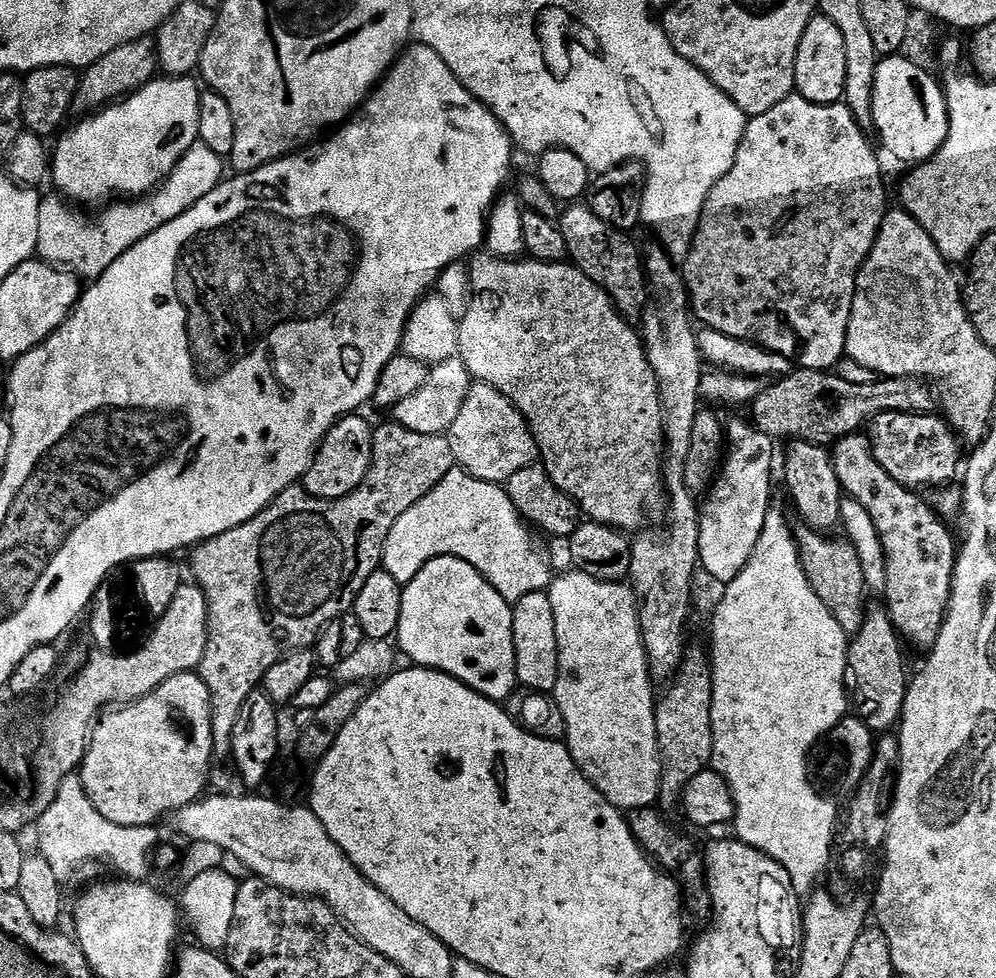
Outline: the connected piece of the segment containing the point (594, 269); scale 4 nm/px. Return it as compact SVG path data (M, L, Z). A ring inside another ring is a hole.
M576 202L561 211L558 221L562 238L566 238L568 260L590 278L612 300L617 312L629 322L636 322L643 317L650 299L650 290L646 285L642 252L631 239L629 233L620 232L614 226L602 222L583 203Z

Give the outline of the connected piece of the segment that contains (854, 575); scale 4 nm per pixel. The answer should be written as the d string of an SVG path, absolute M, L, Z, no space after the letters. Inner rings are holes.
M807 526L797 527L795 533L800 561L814 594L822 598L826 610L830 610L834 622L842 626L845 634L850 638L855 636L862 630L866 611L866 603L864 604L866 589L857 550L847 538L828 540L832 538Z

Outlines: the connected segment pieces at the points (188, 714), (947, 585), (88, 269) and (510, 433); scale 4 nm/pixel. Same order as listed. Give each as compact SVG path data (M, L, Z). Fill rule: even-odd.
M183 672L158 686L149 696L144 696L136 700L133 704L125 704L117 707L115 710L108 710L99 717L98 723L93 727L92 738L88 742L88 749L84 755L84 760L80 763L78 775L90 802L94 802L94 810L106 818L106 822L114 822L114 826L126 826L137 830L148 830L159 822L163 816L171 817L173 814L180 812L188 804L195 804L197 800L205 795L204 787L208 784L208 775L212 772L212 760L214 753L212 750L212 699L210 690L206 682L196 672Z
M864 434L843 436L836 441L831 449L834 462L834 474L838 474L838 482L844 489L846 496L864 506L870 512L871 521L878 530L882 549L886 558L886 590L883 599L886 601L888 617L892 625L909 645L916 648L931 650L942 634L944 619L948 616L948 604L952 597L952 580L956 569L957 541L952 541L948 528L935 508L923 495L917 494L913 489L902 486L878 466L878 458L872 453L872 441Z
M196 143L186 150L184 157L174 166L169 176L164 178L163 184L151 194L143 198L133 199L131 202L120 202L124 204L109 203L100 221L88 220L77 210L65 197L59 194L45 195L40 202L38 210L38 240L36 256L45 264L54 264L57 268L66 268L75 276L91 282L97 280L102 273L110 270L126 250L130 250L142 238L154 234L166 222L174 222L190 206L202 202L210 190L214 190L225 179L225 161L210 146Z
M483 382L472 383L466 394L466 400L462 402L462 410L458 410L458 418L454 418L454 426L450 426L446 435L450 442L453 461L482 482L507 485L510 474L526 470L526 466L537 463L538 460L536 440L532 436L532 427L528 425L527 418L512 405L510 398L494 390L494 386Z

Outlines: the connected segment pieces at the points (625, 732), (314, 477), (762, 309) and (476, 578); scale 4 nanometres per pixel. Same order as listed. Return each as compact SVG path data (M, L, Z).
M569 570L565 576L557 575L548 585L546 593L549 596L551 609L554 610L554 618L557 624L557 666L560 668L560 676L557 679L554 691L556 704L564 715L564 734L570 754L576 765L582 770L582 774L600 793L614 805L615 808L625 813L632 812L635 808L650 808L659 801L660 783L662 782L662 762L658 750L658 734L656 733L656 705L657 693L652 693L654 681L652 672L648 669L646 650L642 642L642 630L640 629L640 607L636 604L636 594L627 583L615 580L599 580L585 572Z
M363 415L341 416L336 425L329 430L326 438L320 443L312 465L306 470L302 486L310 495L319 500L337 500L346 498L364 481L372 465L373 425L363 420Z
M799 94L788 96L782 102L778 102L774 110L766 110L766 114L758 114L749 119L742 134L742 142L738 146L738 154L734 158L734 166L730 166L724 177L713 183L706 198L706 206L702 206L702 218L694 234L692 249L688 257L682 261L682 275L684 286L688 290L690 312L699 323L701 320L704 328L713 328L715 332L721 332L735 340L748 340L759 348L765 348L767 352L783 352L794 358L799 367L813 368L819 372L835 369L835 364L840 359L845 359L856 279L878 238L878 230L890 208L888 192L884 189L883 178L880 177L880 160L868 141L868 135L869 133L856 121L847 104L815 104Z
M439 556L418 574L411 582L403 585L402 618L398 622L395 639L401 653L409 656L413 665L433 668L450 674L456 680L470 686L488 700L504 702L504 699L518 688L515 670L513 605L478 571L470 562L453 556Z

